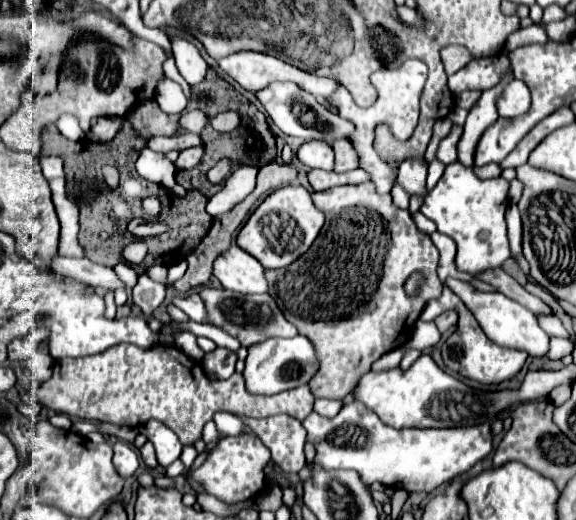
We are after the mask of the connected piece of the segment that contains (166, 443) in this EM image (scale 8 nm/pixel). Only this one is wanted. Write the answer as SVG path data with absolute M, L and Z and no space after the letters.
M147 422L139 428L139 432L149 440L153 442L155 446L155 454L157 454L157 462L161 466L169 466L171 462L175 462L179 456L181 456L181 448L183 444L179 442L177 434L173 430L169 430L167 426L163 426L161 422Z

